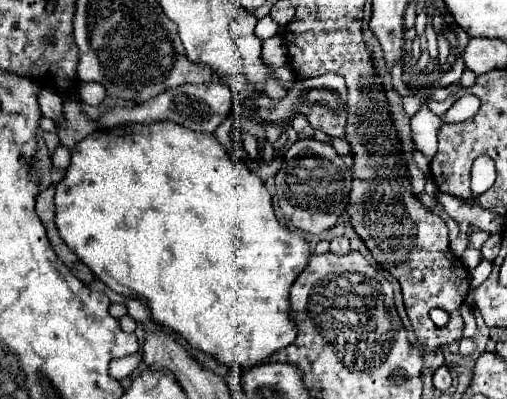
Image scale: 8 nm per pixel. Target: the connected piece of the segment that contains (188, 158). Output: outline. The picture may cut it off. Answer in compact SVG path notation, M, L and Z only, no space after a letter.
M160 120L152 124L124 124L112 130L96 130L84 140L80 140L72 150L70 168L66 176L60 180L60 184L56 184L54 204L56 204L56 226L62 240L70 246L70 250L74 250L78 258L82 258L82 262L94 272L98 280L102 280L108 288L112 288L122 296L140 298L142 302L146 302L156 322L186 338L194 348L212 354L218 362L234 368L250 368L262 364L272 352L294 342L296 328L288 318L288 310L290 310L288 292L292 282L308 264L308 256L310 256L308 242L300 232L288 232L276 220L272 210L272 196L268 194L264 182L260 182L260 178L254 178L254 174L246 166L232 162L232 158L228 158L226 150L218 146L212 134L192 132L168 120Z

